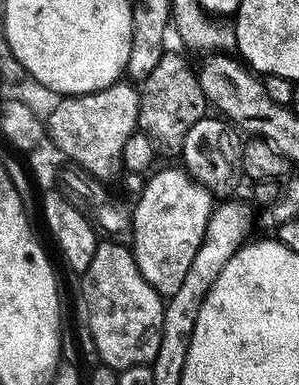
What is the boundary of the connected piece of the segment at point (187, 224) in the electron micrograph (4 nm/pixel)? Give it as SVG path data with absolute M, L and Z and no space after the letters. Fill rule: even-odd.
M177 168L154 171L144 181L144 188L136 197L137 205L131 208L131 247L139 274L143 274L163 298L173 296L179 286L183 286L183 278L187 278L187 270L205 237L207 222L215 207L211 194L188 172Z

